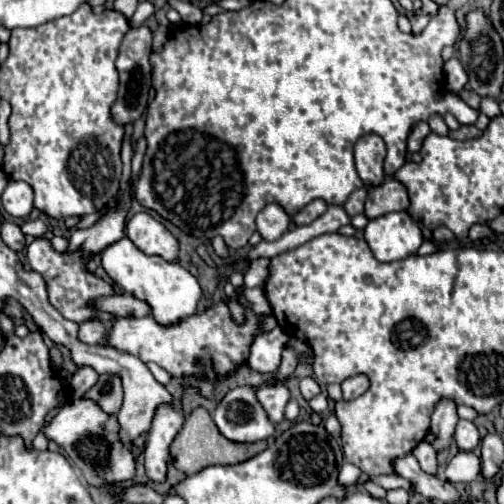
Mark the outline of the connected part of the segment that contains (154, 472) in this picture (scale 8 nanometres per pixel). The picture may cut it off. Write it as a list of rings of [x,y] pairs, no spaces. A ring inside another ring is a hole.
[[[177,403],[175,407],[161,405],[155,413],[153,427],[149,431],[149,441],[143,451],[145,455],[145,473],[147,479],[153,483],[163,483],[167,477],[167,463],[169,463],[169,449],[183,427],[183,411]]]

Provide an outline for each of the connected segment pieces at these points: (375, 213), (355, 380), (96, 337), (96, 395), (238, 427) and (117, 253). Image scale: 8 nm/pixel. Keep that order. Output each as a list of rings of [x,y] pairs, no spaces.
[[[385,175],[383,183],[379,185],[365,185],[365,187],[369,193],[365,201],[367,219],[375,219],[393,211],[405,211],[409,207],[407,189],[393,175]]]
[[[357,375],[357,377],[349,377],[341,383],[343,387],[343,399],[345,401],[351,401],[351,399],[357,399],[361,397],[367,389],[369,389],[369,379],[365,375]]]
[[[87,321],[79,327],[79,339],[83,343],[89,343],[89,345],[95,345],[99,343],[101,339],[105,337],[105,327],[101,321]]]
[[[109,375],[109,377],[101,377],[95,387],[91,387],[85,397],[97,401],[101,405],[101,409],[105,409],[111,415],[117,415],[123,403],[123,387],[121,387],[121,379],[119,375]]]
[[[253,385],[235,387],[217,405],[213,421],[227,439],[253,443],[273,435],[273,423],[255,399],[255,391],[257,387]]]
[[[127,237],[111,243],[111,247],[107,247],[107,251],[101,251],[101,263],[103,263],[103,269],[107,271],[107,275],[123,291],[133,293],[137,299],[149,303],[151,315],[155,317],[157,323],[171,325],[197,311],[201,287],[199,287],[197,279],[187,269],[183,269],[179,263],[167,263],[159,255],[143,255],[143,251],[139,251],[135,247],[135,243],[131,243],[131,239],[127,239]]]

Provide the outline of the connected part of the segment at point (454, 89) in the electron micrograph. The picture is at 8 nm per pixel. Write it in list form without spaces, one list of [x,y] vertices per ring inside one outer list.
[[[455,57],[445,63],[445,83],[447,83],[447,91],[455,95],[459,95],[467,83],[467,73],[459,63],[459,59]]]

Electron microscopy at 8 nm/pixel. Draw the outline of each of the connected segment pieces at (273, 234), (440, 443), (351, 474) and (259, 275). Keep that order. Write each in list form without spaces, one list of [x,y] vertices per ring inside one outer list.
[[[269,203],[257,215],[257,231],[267,241],[279,239],[289,229],[289,225],[291,225],[291,217],[285,213],[285,209],[279,203]]]
[[[441,401],[435,407],[435,413],[431,417],[431,433],[435,437],[435,441],[431,443],[435,447],[437,453],[449,449],[449,445],[453,443],[453,433],[455,433],[455,425],[457,425],[459,417],[455,413],[455,403],[453,401]]]
[[[345,463],[343,469],[341,469],[341,473],[339,473],[339,481],[341,481],[341,483],[349,483],[349,479],[357,479],[359,475],[361,475],[359,467],[355,467],[355,465],[351,465],[351,463]]]
[[[255,259],[249,263],[249,269],[247,273],[243,275],[245,277],[245,287],[263,287],[265,279],[267,279],[267,265],[269,261],[267,259]]]

